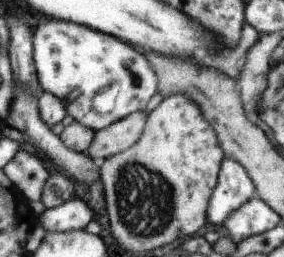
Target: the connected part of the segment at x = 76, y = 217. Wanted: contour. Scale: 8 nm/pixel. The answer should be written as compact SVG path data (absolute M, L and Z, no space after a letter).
M72 197L58 206L44 209L37 217L44 233L82 230L90 222L90 208Z

